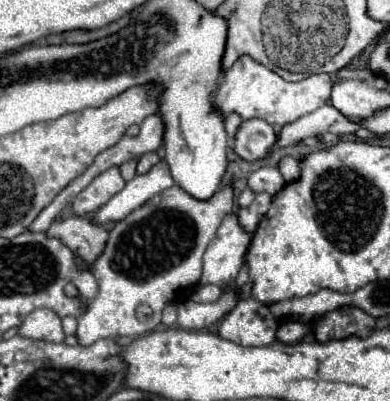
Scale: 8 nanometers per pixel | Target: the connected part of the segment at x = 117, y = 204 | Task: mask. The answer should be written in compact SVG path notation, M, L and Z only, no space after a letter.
M165 161L155 165L149 173L133 177L123 191L119 191L115 197L111 197L93 217L93 223L115 223L119 219L125 219L135 207L141 207L147 199L157 195L159 191L165 191L173 187L175 181L169 173L169 167Z

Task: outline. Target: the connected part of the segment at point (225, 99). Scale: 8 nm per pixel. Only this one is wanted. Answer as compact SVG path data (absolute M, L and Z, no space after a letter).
M241 55L225 71L225 77L221 79L221 83L215 91L215 103L223 115L229 115L235 111L241 115L241 119L259 117L259 119L265 119L269 125L281 127L285 123L291 123L307 113L315 111L317 107L325 105L329 101L331 89L333 89L333 81L331 81L331 75L327 75L327 73L317 73L303 81L289 83L289 81L283 81L277 73L273 73L265 65L251 59L249 55Z

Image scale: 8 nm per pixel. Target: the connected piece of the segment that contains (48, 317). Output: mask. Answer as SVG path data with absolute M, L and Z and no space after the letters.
M35 309L31 315L27 315L25 323L19 329L19 335L51 343L65 341L65 333L61 329L61 317L51 309Z

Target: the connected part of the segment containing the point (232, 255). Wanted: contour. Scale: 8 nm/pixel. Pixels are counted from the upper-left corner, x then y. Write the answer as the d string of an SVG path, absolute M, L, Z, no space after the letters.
M229 213L219 225L217 237L211 241L211 245L205 251L203 275L199 283L229 287L235 281L245 261L249 243L251 243L251 233L241 227L237 213Z

